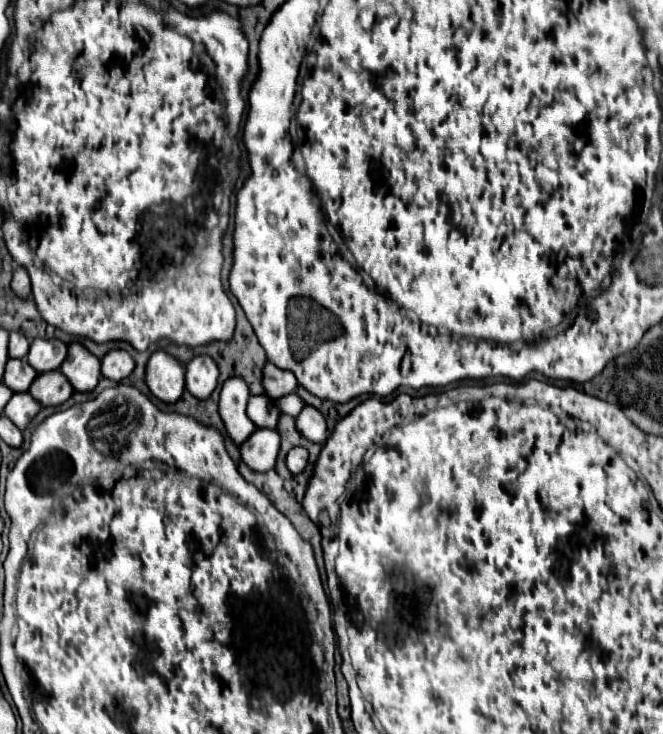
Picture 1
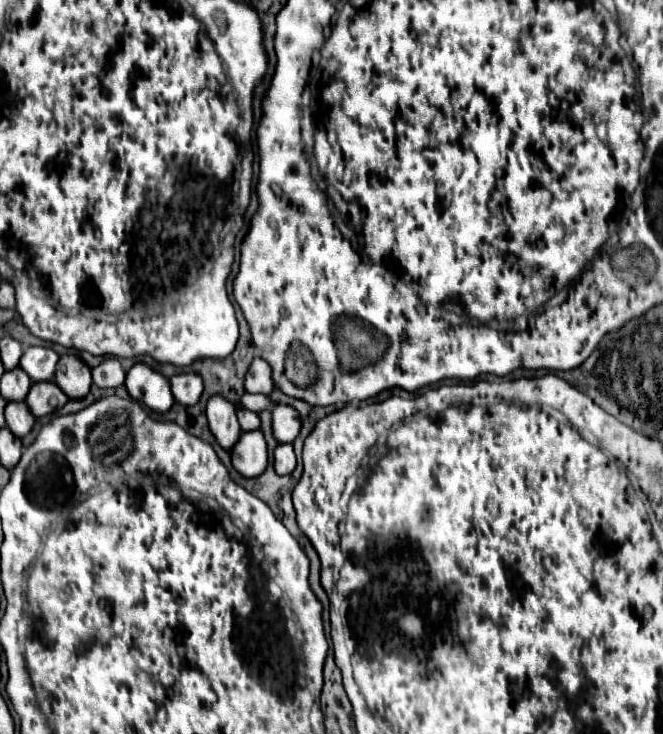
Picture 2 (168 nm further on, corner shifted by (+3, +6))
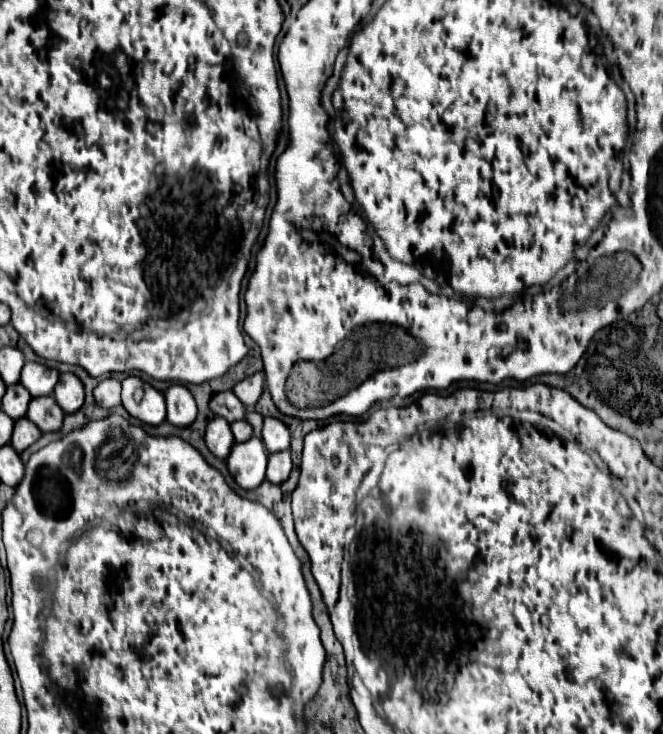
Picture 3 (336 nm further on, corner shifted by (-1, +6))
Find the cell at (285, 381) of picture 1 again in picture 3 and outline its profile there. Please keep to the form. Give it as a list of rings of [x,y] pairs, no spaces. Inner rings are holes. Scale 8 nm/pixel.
[[[259,371],[259,373],[243,379],[241,383],[237,383],[235,389],[233,389],[233,393],[243,401],[243,405],[255,407],[255,403],[263,395],[263,387],[265,387],[265,373]]]

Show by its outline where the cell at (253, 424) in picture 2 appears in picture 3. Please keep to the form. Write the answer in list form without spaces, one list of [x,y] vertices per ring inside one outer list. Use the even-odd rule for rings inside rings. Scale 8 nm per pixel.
[[[235,421],[231,423],[231,431],[235,441],[247,441],[253,435],[253,427],[247,421]]]

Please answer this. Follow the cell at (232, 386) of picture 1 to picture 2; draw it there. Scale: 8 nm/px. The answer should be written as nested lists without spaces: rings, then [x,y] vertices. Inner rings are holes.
[[[213,395],[207,403],[207,419],[209,419],[209,431],[213,433],[215,441],[225,451],[231,451],[241,435],[235,405],[219,395]]]

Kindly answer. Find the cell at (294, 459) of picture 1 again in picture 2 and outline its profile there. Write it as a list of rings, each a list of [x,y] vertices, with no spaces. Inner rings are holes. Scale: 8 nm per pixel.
[[[277,445],[273,453],[273,467],[277,475],[289,475],[295,469],[295,453],[291,445]]]

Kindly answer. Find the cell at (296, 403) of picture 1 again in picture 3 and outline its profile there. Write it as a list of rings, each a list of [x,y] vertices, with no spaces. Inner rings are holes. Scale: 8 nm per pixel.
[[[217,393],[215,399],[211,399],[211,409],[215,415],[225,417],[229,423],[245,419],[247,407],[237,399],[237,395],[231,393]]]

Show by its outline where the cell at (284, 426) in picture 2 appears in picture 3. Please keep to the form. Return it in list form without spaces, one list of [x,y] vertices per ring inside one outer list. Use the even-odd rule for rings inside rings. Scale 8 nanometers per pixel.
[[[265,417],[263,443],[265,443],[269,453],[277,453],[277,451],[289,449],[289,445],[291,445],[291,431],[289,431],[289,427],[281,419]]]

